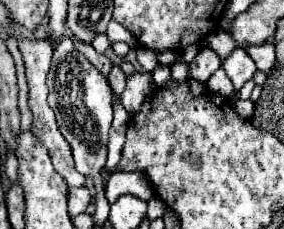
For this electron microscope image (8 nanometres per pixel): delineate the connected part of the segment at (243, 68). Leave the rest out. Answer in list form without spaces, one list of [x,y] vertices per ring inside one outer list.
[[[233,50],[227,60],[223,60],[223,64],[227,62],[227,76],[231,78],[233,82],[233,88],[239,90],[249,78],[253,78],[257,66],[255,62],[249,58],[249,54],[245,50]]]

